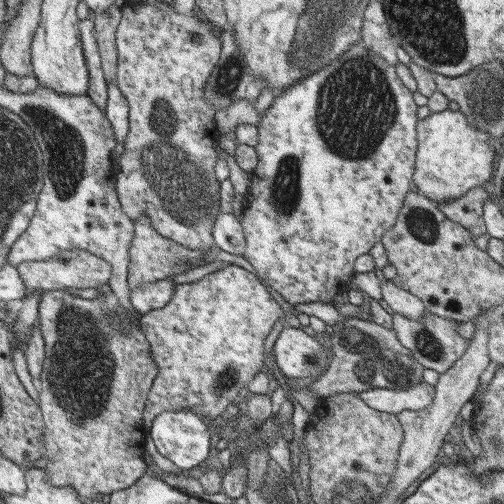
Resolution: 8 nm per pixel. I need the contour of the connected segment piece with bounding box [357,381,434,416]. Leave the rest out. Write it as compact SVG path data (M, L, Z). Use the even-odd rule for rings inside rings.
M423 381L409 388L393 390L391 388L375 388L358 392L357 395L369 408L381 412L389 412L398 416L402 411L423 410L431 404L434 388Z

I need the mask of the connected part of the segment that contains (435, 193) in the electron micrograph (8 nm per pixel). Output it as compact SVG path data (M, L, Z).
M446 109L443 112L431 113L427 118L417 123L416 156L412 190L440 204L440 202L447 202L467 194L473 186L485 184L491 178L495 152L493 152L491 144L487 142L487 135L483 131L471 128L461 112L451 112Z

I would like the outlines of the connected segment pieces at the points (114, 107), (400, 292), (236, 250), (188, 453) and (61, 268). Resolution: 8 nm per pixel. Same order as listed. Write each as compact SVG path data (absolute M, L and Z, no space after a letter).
M109 81L109 83L105 82L105 92L104 116L113 129L113 136L117 138L117 143L123 144L129 124L126 101L113 81Z
M391 280L380 282L380 287L381 299L389 305L393 312L416 321L424 314L423 302L419 297L413 296L413 293L399 288Z
M222 214L215 219L212 239L215 249L220 248L223 252L242 256L244 253L244 234L239 218L232 214Z
M186 408L182 410L162 411L155 416L149 426L147 433L156 450L175 464L181 473L189 470L191 466L197 466L199 462L203 462L207 458L207 450L209 450L208 426L201 422L201 418L197 414L191 414Z
M62 250L51 258L28 262L23 260L16 266L25 285L24 294L30 292L59 292L61 288L97 288L108 282L111 266L108 262L89 254L86 250Z

